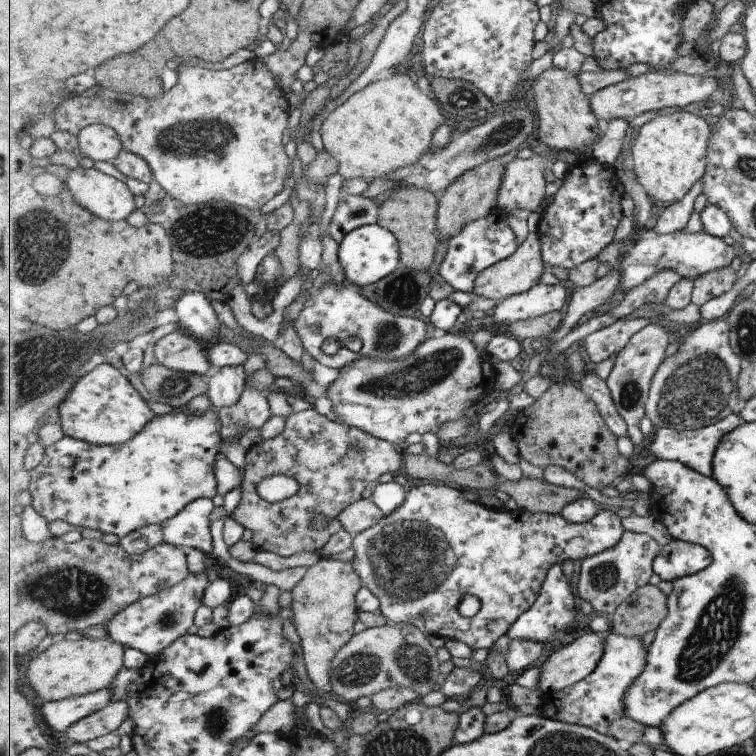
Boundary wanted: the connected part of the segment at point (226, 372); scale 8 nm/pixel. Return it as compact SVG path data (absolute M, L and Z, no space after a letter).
M227 365L214 369L208 385L210 389L207 395L212 402L212 408L237 404L241 392L245 390L245 366Z

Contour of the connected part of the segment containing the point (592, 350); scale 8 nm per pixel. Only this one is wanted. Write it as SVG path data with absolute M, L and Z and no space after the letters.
M642 318L619 319L610 327L587 334L582 342L589 360L596 364L612 354L618 355L645 325L648 325L647 320Z

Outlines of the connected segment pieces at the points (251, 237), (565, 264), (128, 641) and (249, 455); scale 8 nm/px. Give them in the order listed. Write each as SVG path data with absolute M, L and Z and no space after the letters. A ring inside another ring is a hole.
M154 181L145 194L145 203L140 210L147 216L149 224L160 224L169 233L174 270L179 276L173 286L186 290L197 289L203 292L208 300L226 302L232 297L233 287L242 285L236 267L238 260L256 240L256 211L227 201L186 205L173 198Z
M584 155L578 163L569 166L568 175L555 192L554 201L539 216L537 228L544 262L567 269L598 258L613 242L617 226L623 220L621 200L625 192L615 168L605 162L603 156Z
M192 573L173 588L134 602L107 622L108 637L125 648L135 648L147 656L165 652L178 638L187 636L193 626L196 612L203 606L203 596L210 585L207 579L207 573Z
M302 406L297 413L286 419L284 431L272 439L265 439L260 444L253 445L245 455L244 481L242 482L242 496L239 504L231 514L231 518L239 523L243 529L252 532L251 542L257 550L274 552L278 555L293 556L299 552L318 551L331 540L335 532L342 528L340 516L349 505L361 501L365 488L371 482L377 482L387 472L393 476L403 469L403 453L400 447L367 433L363 429L334 421L320 415L316 410ZM273 475L285 475L299 482L300 489L296 495L285 500L270 503L258 493L257 487L262 480ZM317 516L326 519L326 525L320 529L313 528Z

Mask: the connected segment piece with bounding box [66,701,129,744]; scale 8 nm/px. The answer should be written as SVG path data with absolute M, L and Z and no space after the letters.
M126 701L109 703L103 710L94 712L76 722L66 730L73 743L88 743L93 739L117 732L118 728L129 716Z

